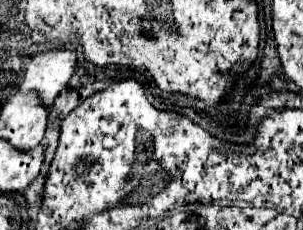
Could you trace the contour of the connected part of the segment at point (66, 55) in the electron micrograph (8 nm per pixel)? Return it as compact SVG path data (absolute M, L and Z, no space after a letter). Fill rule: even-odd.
M51 49L35 55L27 65L21 93L37 93L45 107L51 107L55 97L65 89L75 71L75 53L67 49Z

